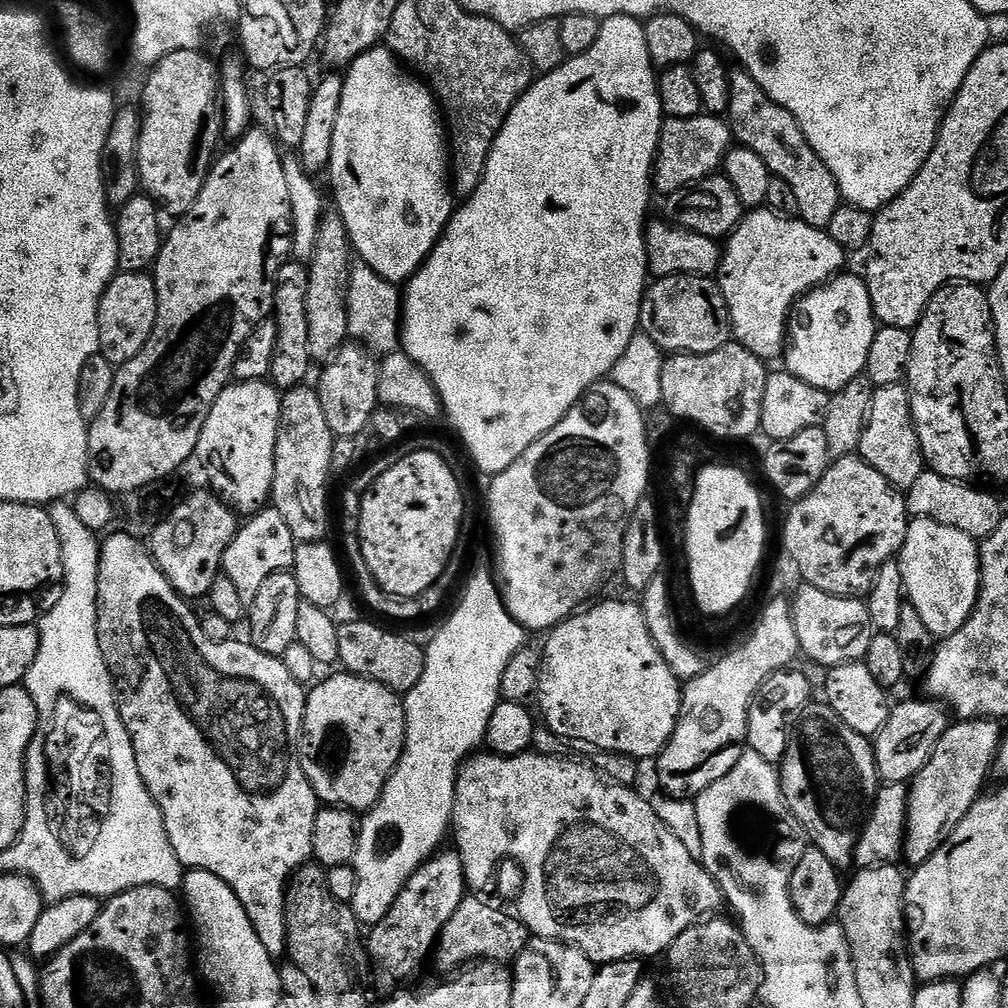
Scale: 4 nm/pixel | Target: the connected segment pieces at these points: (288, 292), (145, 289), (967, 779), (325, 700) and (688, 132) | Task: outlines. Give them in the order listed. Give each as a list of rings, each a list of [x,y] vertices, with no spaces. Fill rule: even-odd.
[[[286,262],[276,275],[276,307],[274,319],[278,326],[278,346],[270,373],[271,383],[277,389],[298,388],[305,383],[308,371],[314,367],[310,354],[310,326],[306,326],[306,290],[308,289],[308,269],[303,263]]]
[[[120,272],[113,276],[98,306],[99,355],[106,357],[113,366],[130,362],[152,337],[157,314],[156,282],[148,272]]]
[[[996,718],[957,719],[949,723],[942,738],[938,738],[938,746],[932,751],[931,758],[920,773],[912,777],[902,853],[903,859],[908,859],[912,866],[925,864],[933,856],[985,791],[988,771],[1000,748],[1000,724]]]
[[[351,674],[339,675],[329,680],[321,679],[307,693],[304,729],[300,732],[298,745],[300,765],[321,805],[349,808],[351,812],[364,814],[380,801],[382,790],[404,753],[404,706],[397,693],[378,682]]]
[[[711,114],[665,119],[652,174],[655,191],[659,195],[661,192],[661,197],[666,198],[678,190],[697,184],[699,180],[705,180],[707,176],[719,173],[732,147],[734,137],[727,119]]]

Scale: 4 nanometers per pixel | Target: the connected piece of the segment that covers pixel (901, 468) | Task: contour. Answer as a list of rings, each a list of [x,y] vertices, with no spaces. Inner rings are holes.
[[[907,383],[887,384],[873,391],[872,405],[868,411],[868,420],[864,423],[858,455],[867,464],[874,466],[874,470],[878,470],[882,478],[901,490],[914,486],[914,482],[918,482],[918,478],[925,472],[920,439],[912,421],[912,399],[908,397]]]

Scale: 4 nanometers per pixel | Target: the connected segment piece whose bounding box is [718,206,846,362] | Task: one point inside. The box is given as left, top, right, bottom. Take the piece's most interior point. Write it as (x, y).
(770, 261)

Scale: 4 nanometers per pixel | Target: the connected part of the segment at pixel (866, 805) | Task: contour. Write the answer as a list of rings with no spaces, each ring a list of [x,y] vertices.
[[[809,703],[792,729],[788,750],[778,768],[780,785],[792,807],[792,813],[804,827],[809,841],[818,850],[822,850],[826,858],[830,858],[836,869],[851,869],[860,833],[864,831],[864,825],[872,816],[876,793],[882,787],[880,772],[876,769],[876,749],[869,737],[850,730],[846,722],[842,722],[842,718],[838,718],[838,714],[834,714],[834,710],[828,707],[827,703],[816,703]]]

